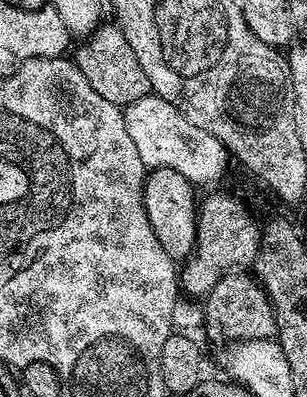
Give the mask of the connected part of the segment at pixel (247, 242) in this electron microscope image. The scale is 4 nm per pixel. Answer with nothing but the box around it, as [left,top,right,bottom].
[179,194,259,300]

